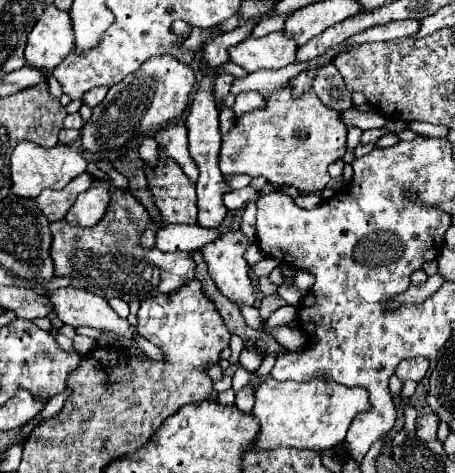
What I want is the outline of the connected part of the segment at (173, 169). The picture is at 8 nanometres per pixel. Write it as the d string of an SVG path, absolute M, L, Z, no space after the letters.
M160 149L160 159L158 159L158 167L156 171L148 171L148 167L144 165L146 175L148 175L148 187L156 199L156 207L160 209L164 221L162 223L180 223L180 224L197 224L198 207L197 196L195 192L195 183L192 183L184 171L180 169L180 165L176 161L172 161L164 149Z

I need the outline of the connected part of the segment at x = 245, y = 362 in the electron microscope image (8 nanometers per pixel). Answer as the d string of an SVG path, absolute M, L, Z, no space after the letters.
M242 351L240 353L240 365L248 371L248 373L254 373L262 363L262 357L254 351Z

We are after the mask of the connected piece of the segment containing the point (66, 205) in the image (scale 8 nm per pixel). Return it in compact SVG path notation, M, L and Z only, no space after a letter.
M84 171L80 173L76 179L72 179L64 189L54 191L54 189L44 189L44 193L40 193L40 197L36 199L36 203L40 205L40 211L48 217L48 221L58 221L64 219L64 213L68 213L68 209L74 205L76 197L84 191L90 189L90 185L94 185L98 179Z

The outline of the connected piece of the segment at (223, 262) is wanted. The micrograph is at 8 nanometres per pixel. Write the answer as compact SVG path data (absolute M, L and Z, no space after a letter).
M228 229L226 233L222 233L216 241L212 243L206 243L200 251L204 255L204 261L208 265L208 273L210 277L214 279L216 287L228 297L232 299L234 303L246 303L246 305L252 305L254 299L256 299L256 293L252 289L252 281L250 281L250 275L248 275L248 263L244 259L244 253L246 249L252 245L252 241L242 233L242 229Z

